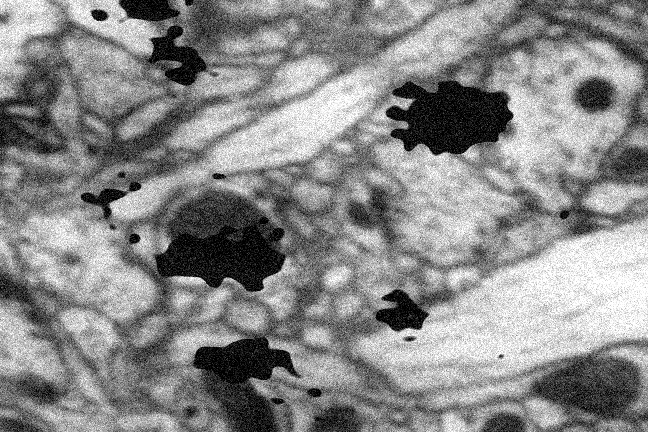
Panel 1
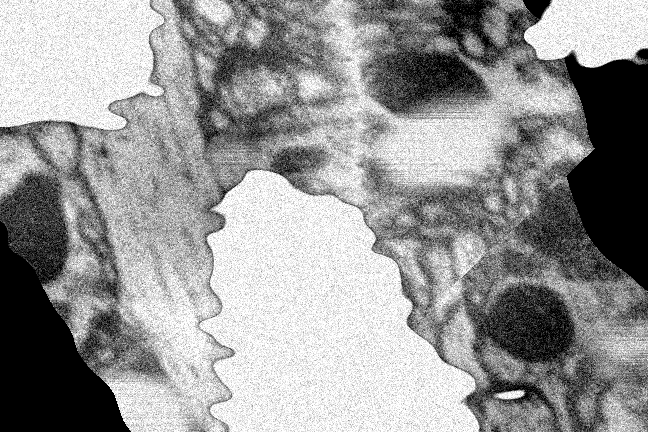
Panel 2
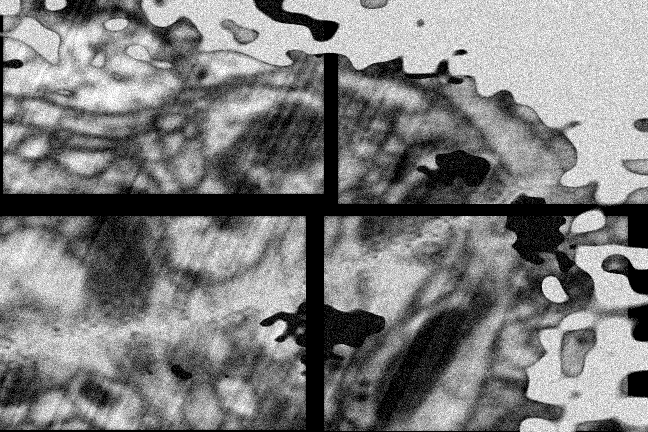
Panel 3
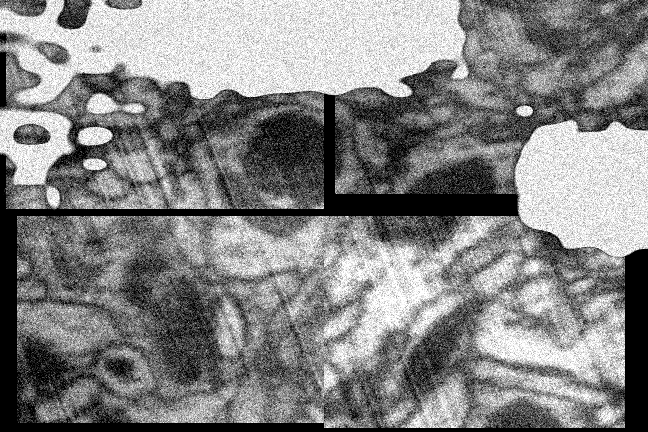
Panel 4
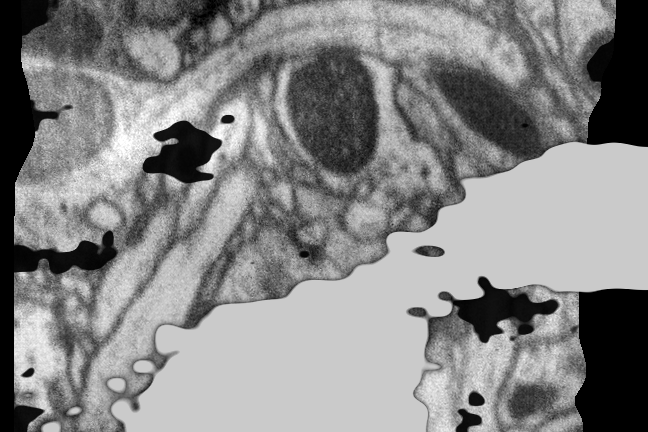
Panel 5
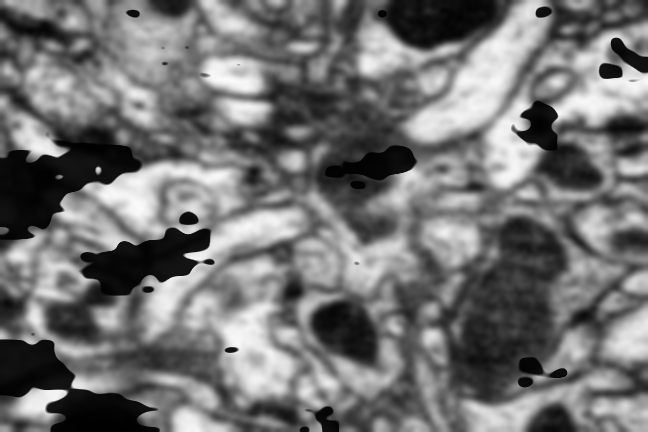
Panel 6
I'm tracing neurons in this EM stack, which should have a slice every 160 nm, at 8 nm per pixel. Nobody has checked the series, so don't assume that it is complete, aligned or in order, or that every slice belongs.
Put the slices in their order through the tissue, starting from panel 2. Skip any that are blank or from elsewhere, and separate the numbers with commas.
2, 1, 5, 3, 4, 6

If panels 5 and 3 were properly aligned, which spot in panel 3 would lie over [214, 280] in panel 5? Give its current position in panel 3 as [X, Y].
[270, 82]

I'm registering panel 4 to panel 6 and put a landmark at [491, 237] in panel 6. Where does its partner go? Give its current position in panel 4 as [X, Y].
[173, 228]

